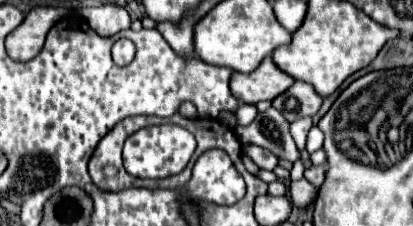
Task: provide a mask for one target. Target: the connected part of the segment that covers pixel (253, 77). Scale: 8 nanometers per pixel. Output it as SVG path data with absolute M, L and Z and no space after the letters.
M266 56L262 64L250 72L234 72L230 80L232 94L242 100L244 104L258 104L260 100L274 100L276 96L284 94L294 84L294 78L282 72L272 56Z

